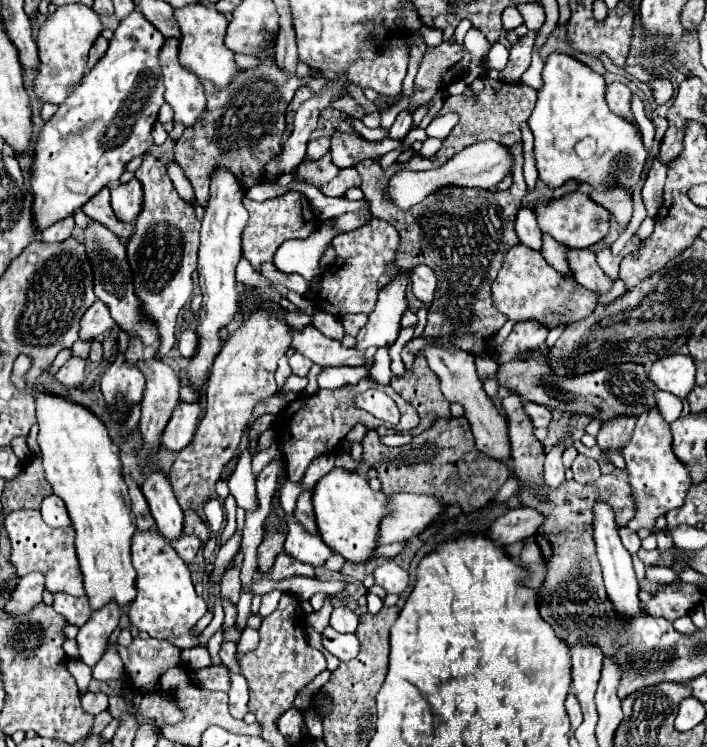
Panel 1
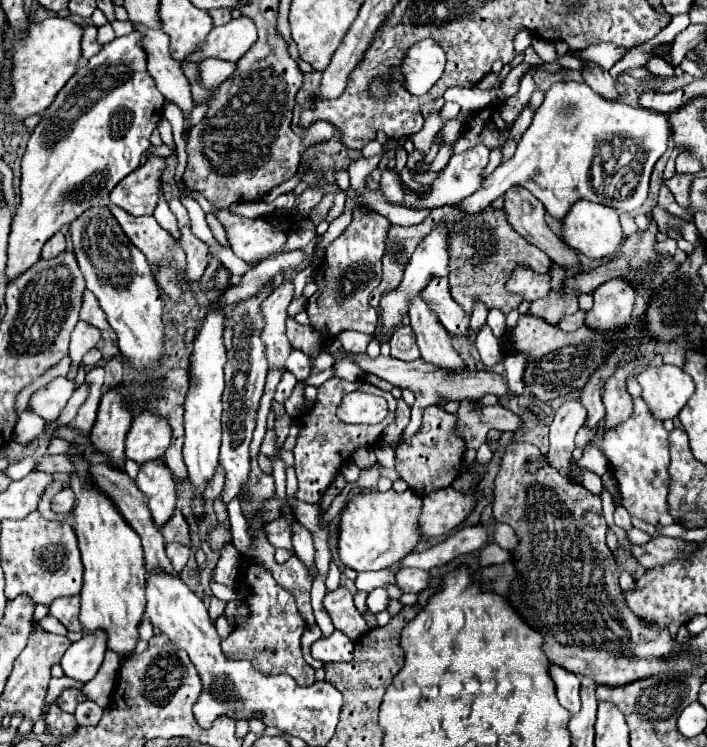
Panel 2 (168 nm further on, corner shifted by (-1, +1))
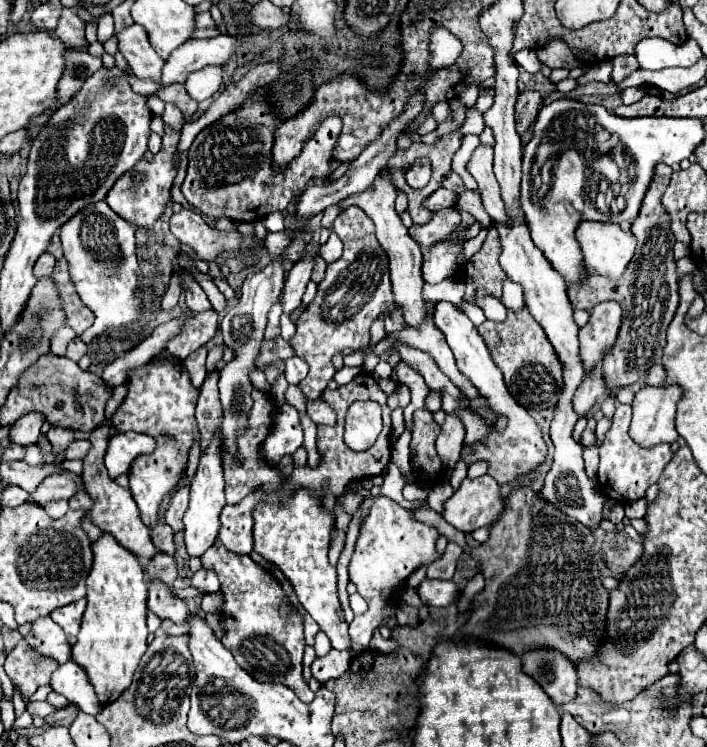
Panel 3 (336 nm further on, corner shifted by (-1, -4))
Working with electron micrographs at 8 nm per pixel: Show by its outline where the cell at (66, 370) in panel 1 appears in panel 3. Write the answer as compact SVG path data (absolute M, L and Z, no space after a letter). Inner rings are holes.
M29 412L27 416L21 416L13 426L11 426L11 442L15 444L29 444L37 442L37 436L41 432L41 426L45 424L43 412Z

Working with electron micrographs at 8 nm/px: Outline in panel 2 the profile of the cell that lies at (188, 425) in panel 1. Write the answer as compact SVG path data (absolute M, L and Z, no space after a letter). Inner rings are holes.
M149 411L133 417L125 439L125 457L135 463L145 463L163 457L171 443L171 427L163 417Z

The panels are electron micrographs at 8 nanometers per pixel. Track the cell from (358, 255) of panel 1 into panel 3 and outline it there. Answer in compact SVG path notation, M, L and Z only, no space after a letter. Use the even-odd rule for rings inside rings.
M349 206L335 218L331 228L343 240L343 254L339 260L327 266L325 278L317 286L315 300L299 316L297 334L293 336L293 340L289 340L297 356L307 360L309 364L309 374L299 384L307 400L317 400L327 382L333 378L333 354L341 352L343 348L357 350L367 346L371 340L371 322L393 304L389 284L389 260L375 238L375 226L371 218L367 218L367 214L359 206Z

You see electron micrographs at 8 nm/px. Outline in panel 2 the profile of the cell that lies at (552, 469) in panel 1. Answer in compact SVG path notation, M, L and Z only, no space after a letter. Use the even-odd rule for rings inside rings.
M567 399L555 413L549 433L549 453L547 461L553 469L565 471L569 467L569 457L575 449L575 433L585 425L587 409L581 405L579 399Z

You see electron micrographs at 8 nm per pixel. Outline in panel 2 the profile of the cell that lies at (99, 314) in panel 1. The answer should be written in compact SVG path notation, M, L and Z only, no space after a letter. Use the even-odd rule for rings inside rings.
M79 321L77 323L77 327L73 329L73 335L71 335L71 345L69 345L69 357L71 357L72 363L70 371L66 376L68 379L75 379L78 373L79 363L81 363L81 357L89 349L93 349L99 339L101 339L101 333L95 327L91 327L85 321Z

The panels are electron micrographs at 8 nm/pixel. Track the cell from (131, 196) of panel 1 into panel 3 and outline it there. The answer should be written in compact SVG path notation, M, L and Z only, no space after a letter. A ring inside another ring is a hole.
M165 126L163 146L155 154L155 158L151 162L147 162L145 158L141 162L137 162L137 168L133 168L133 172L125 172L125 176L121 176L121 180L117 180L117 184L109 190L107 204L111 206L111 210L115 210L129 224L143 226L143 228L153 228L153 224L165 212L169 196L171 196L173 178L177 174L177 168L175 168L177 142L179 142L179 132Z

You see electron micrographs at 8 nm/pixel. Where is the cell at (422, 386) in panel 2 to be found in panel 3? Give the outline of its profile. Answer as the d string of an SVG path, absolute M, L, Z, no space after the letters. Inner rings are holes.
M429 390L427 400L425 400L425 408L431 410L431 412L437 412L437 410L441 410L441 406L443 406L441 392L439 390Z

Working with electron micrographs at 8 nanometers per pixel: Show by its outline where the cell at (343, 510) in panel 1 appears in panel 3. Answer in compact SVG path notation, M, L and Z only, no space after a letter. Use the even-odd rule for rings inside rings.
M377 496L369 508L367 518L361 524L355 552L349 562L349 578L357 586L357 592L365 598L369 604L369 610L365 614L359 614L353 618L349 626L351 642L357 652L363 648L369 648L369 640L373 636L373 630L381 624L381 608L389 602L395 602L403 590L403 580L421 564L431 564L439 558L435 550L435 542L439 538L439 532L419 522L413 516L413 510L401 508L395 500L387 496Z

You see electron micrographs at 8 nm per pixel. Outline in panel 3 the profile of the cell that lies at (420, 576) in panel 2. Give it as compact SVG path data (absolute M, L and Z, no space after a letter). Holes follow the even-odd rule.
M423 578L417 586L417 594L427 606L447 606L457 596L457 586L451 580L429 580Z

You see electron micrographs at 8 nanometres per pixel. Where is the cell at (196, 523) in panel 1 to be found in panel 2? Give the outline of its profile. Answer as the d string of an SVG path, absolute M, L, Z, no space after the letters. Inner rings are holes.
M179 509L173 511L171 519L169 519L169 521L167 521L159 531L161 531L161 535L165 537L167 543L177 541L177 543L181 543L181 545L191 545L189 529L187 529L187 521L185 521L185 517L181 515Z

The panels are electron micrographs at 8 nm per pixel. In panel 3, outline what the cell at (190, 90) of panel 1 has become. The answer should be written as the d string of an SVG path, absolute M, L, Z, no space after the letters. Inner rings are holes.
M133 24L117 34L119 48L127 58L131 72L137 78L149 78L153 82L161 82L161 68L165 60L153 50L149 42L149 34L139 24Z

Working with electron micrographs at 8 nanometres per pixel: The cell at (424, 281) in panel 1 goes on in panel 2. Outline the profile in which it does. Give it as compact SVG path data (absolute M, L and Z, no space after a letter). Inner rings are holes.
M435 277L425 289L423 289L423 299L431 305L431 309L439 315L443 327L457 335L457 337L467 337L471 331L469 325L469 315L455 303L455 299L449 293L447 279Z

